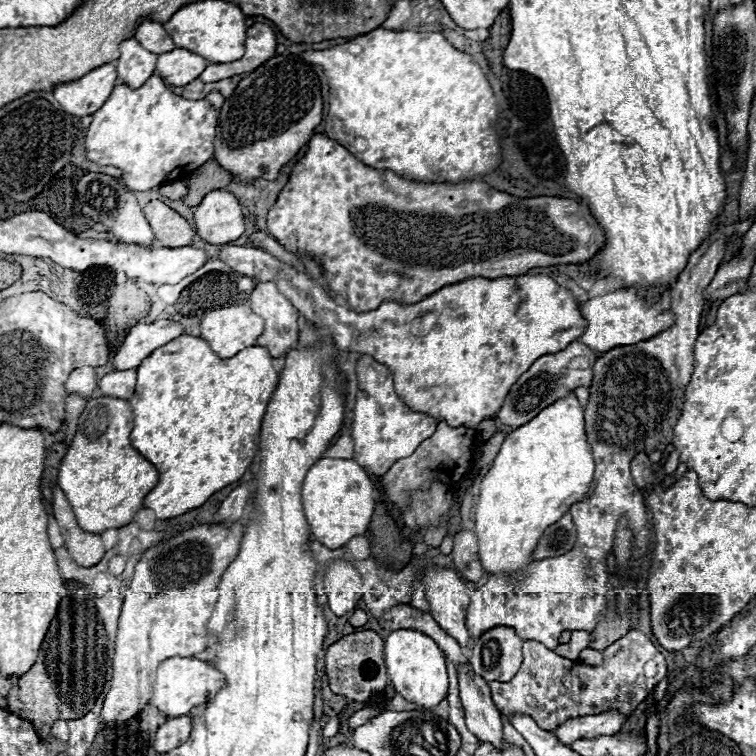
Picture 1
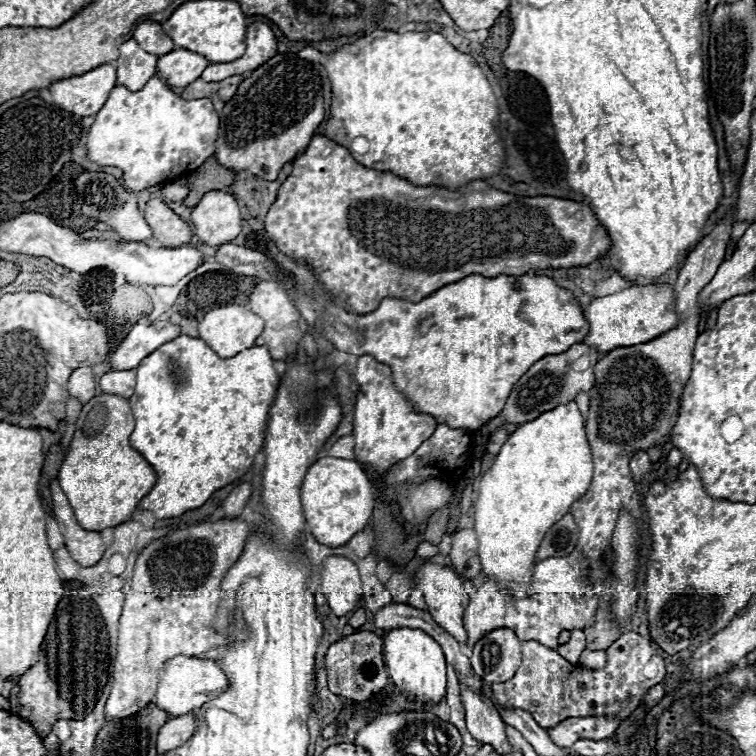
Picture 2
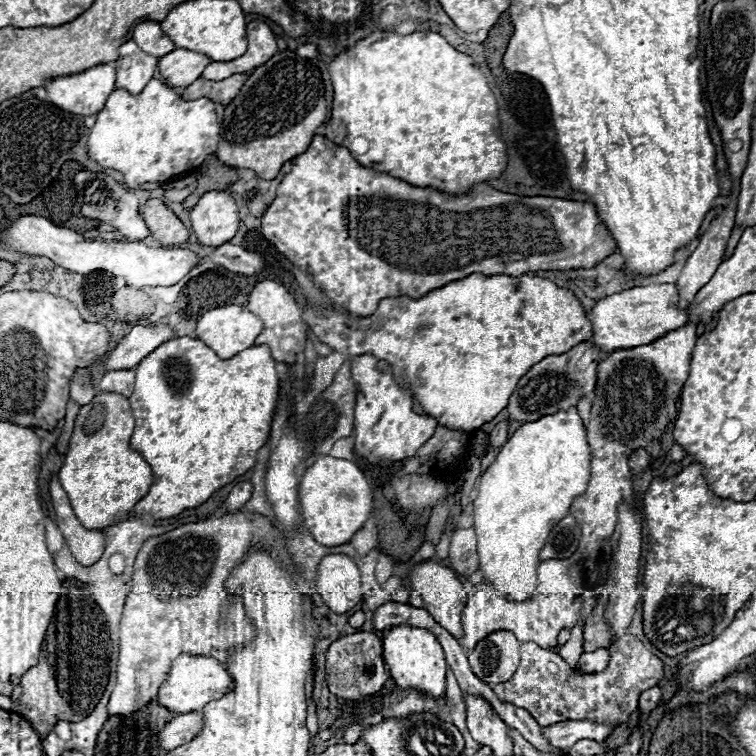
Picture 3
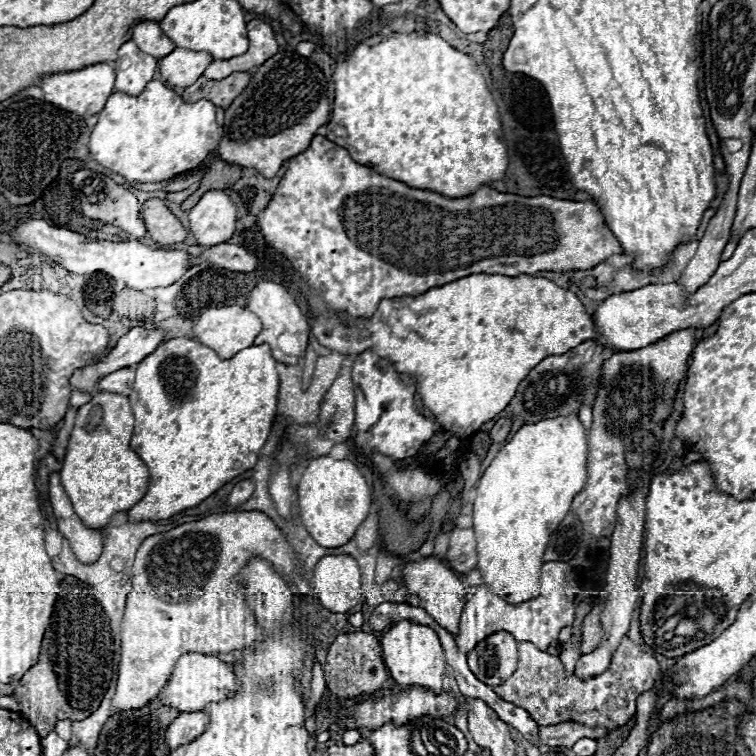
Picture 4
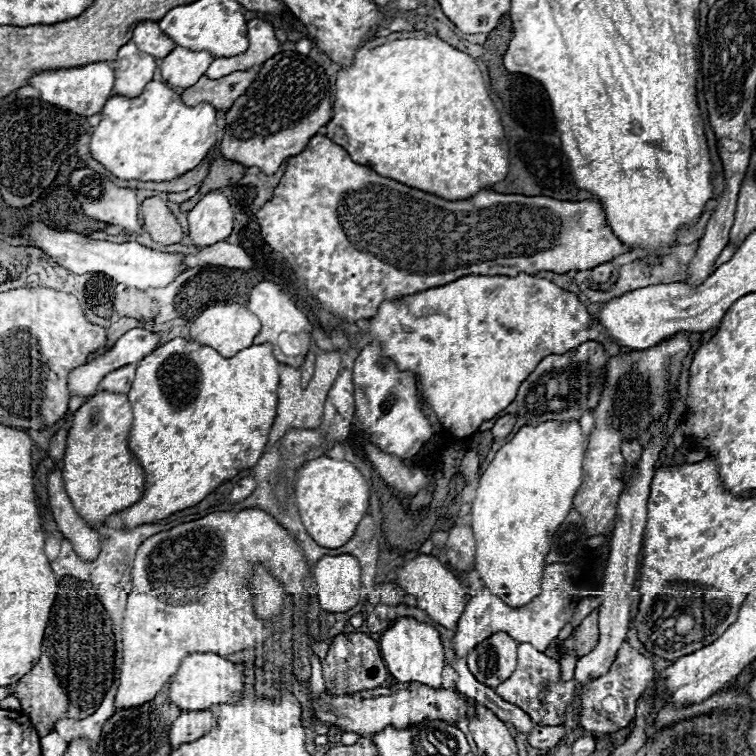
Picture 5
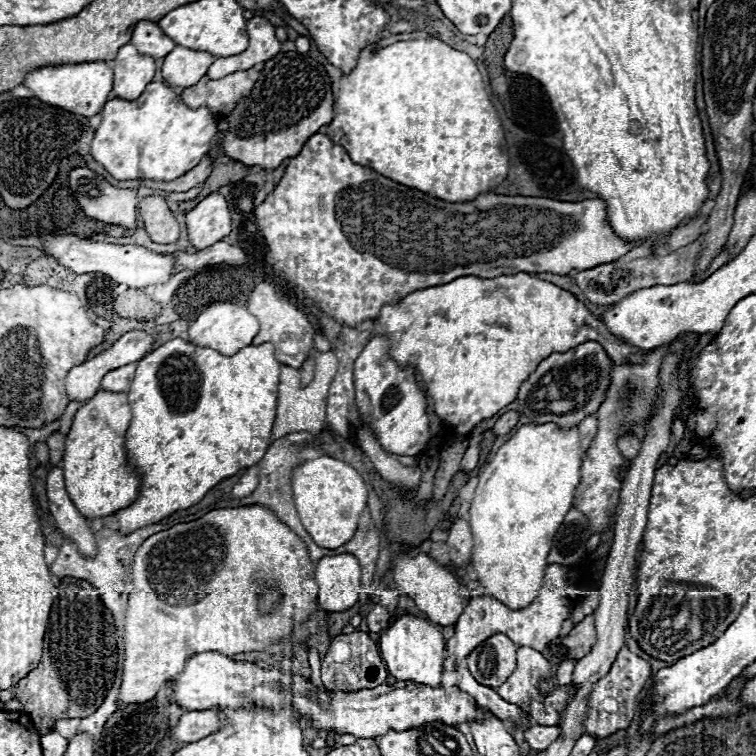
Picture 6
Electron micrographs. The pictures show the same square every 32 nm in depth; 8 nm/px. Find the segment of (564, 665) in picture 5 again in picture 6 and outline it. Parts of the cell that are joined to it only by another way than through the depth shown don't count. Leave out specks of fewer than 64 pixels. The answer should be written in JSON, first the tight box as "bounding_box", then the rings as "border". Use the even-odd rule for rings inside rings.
{"bounding_box":[554,660,574,686],"border":[[[564,660],[564,662],[558,666],[558,670],[556,670],[554,686],[566,686],[566,684],[570,682],[572,670],[574,670],[574,662],[572,662],[572,660]]]}

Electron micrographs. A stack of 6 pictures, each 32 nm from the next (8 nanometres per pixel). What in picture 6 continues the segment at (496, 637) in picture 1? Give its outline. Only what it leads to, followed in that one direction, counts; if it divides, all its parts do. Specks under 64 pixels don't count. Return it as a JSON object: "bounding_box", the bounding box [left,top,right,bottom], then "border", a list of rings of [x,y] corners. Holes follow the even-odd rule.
{"bounding_box":[466,634,516,688],"border":[[[494,634],[466,658],[470,674],[490,688],[498,688],[516,668],[516,646],[506,634]]]}

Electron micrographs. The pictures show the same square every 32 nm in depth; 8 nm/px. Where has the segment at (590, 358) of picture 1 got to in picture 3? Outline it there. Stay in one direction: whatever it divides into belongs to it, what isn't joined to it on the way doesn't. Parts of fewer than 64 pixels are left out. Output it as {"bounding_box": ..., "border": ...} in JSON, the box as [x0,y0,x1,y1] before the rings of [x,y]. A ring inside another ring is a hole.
{"bounding_box":[506,342,604,422],"border":[[[582,342],[560,356],[546,356],[544,360],[534,364],[534,368],[530,368],[530,372],[518,382],[506,406],[508,420],[510,422],[514,420],[536,422],[542,416],[556,414],[558,410],[570,410],[572,406],[578,404],[582,396],[592,400],[594,390],[596,390],[596,380],[598,380],[596,370],[602,358],[604,358],[604,352],[590,342]]]}

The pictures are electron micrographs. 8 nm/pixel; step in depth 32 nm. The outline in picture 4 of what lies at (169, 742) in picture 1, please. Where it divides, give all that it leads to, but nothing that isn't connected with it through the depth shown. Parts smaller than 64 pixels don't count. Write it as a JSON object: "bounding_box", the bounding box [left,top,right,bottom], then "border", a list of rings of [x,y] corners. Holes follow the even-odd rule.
{"bounding_box":[166,712,210,750],"border":[[[182,712],[166,730],[166,746],[170,750],[188,744],[204,734],[210,724],[210,716],[206,712]]]}

